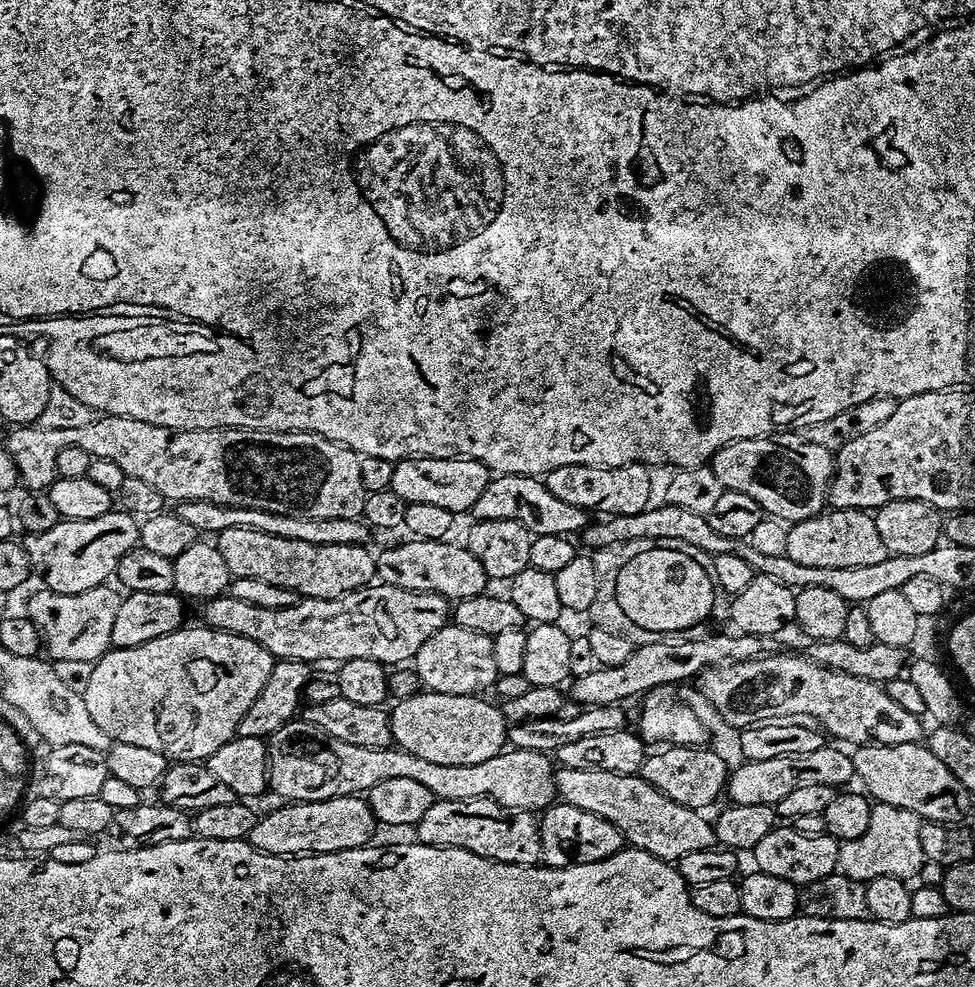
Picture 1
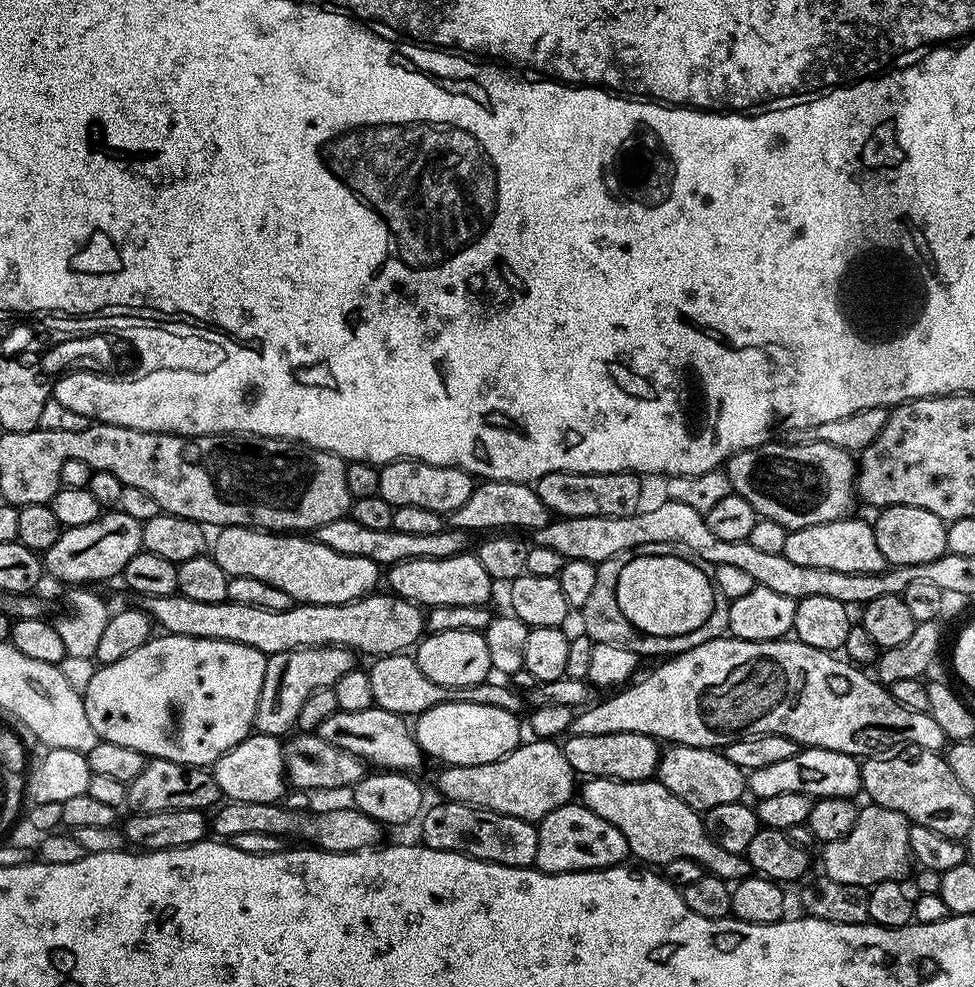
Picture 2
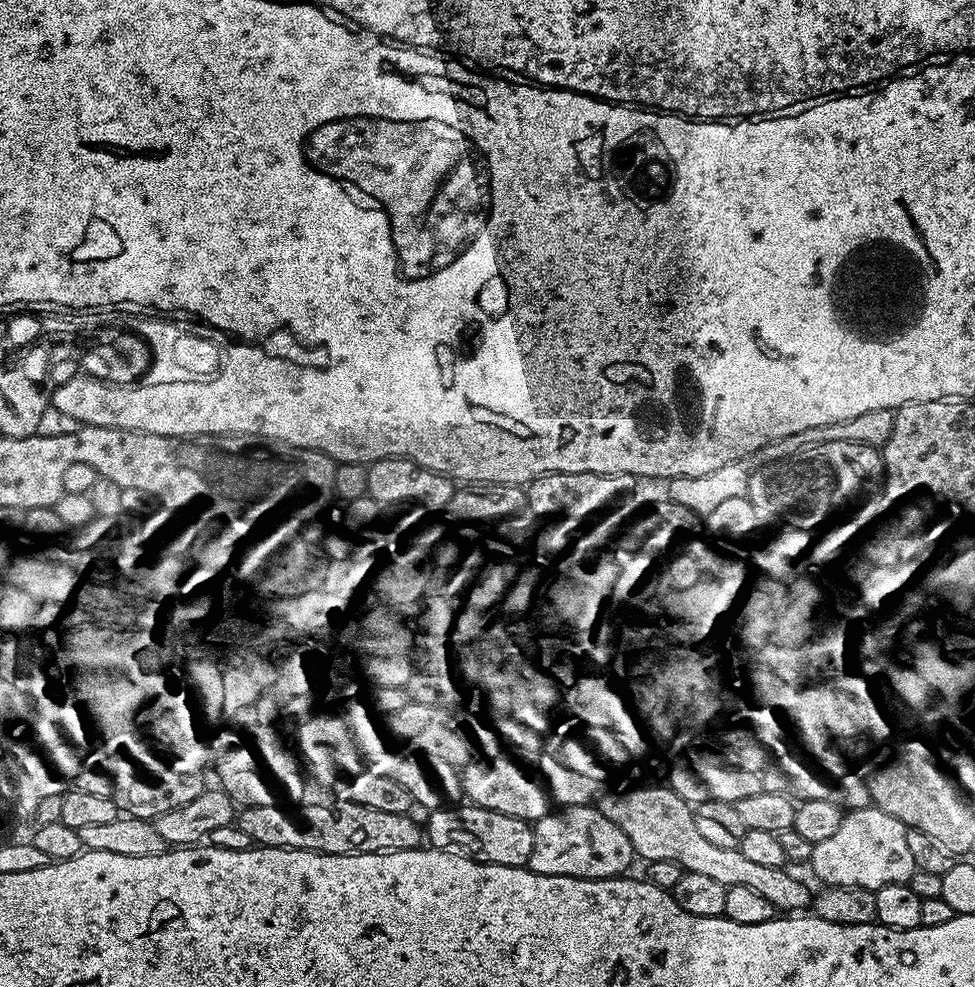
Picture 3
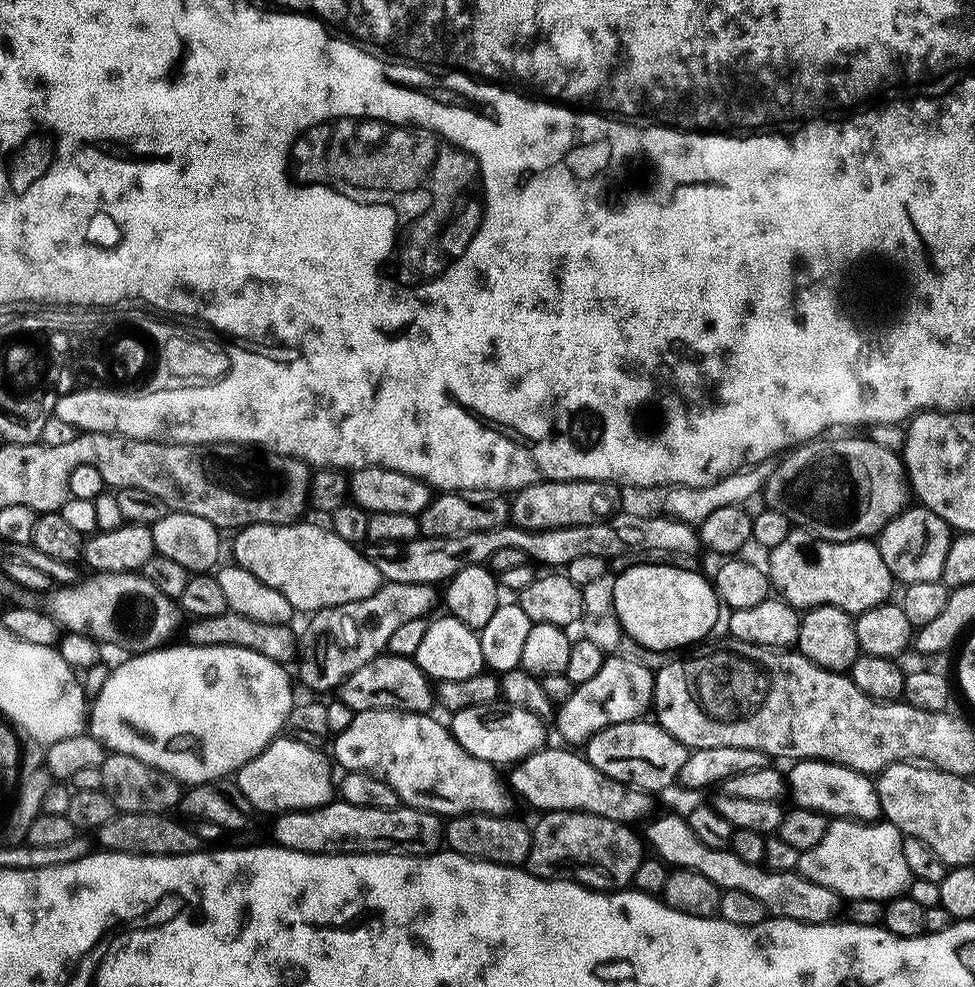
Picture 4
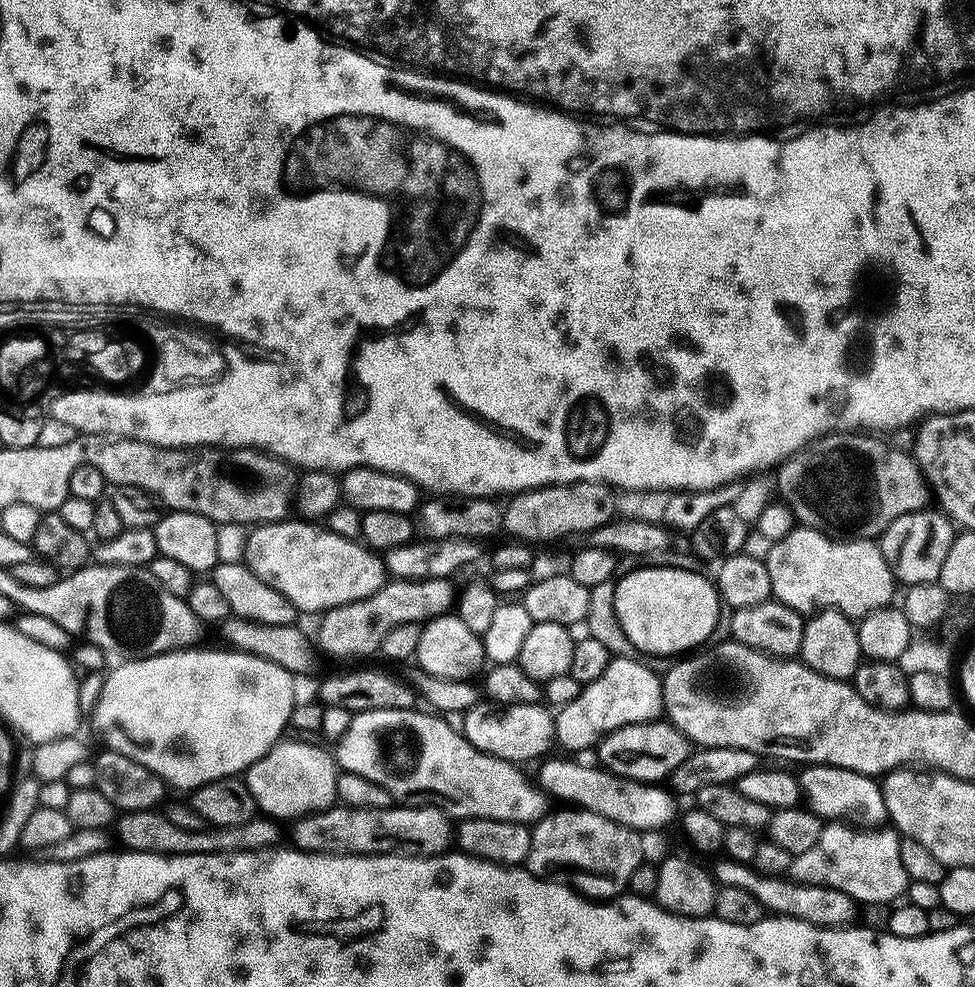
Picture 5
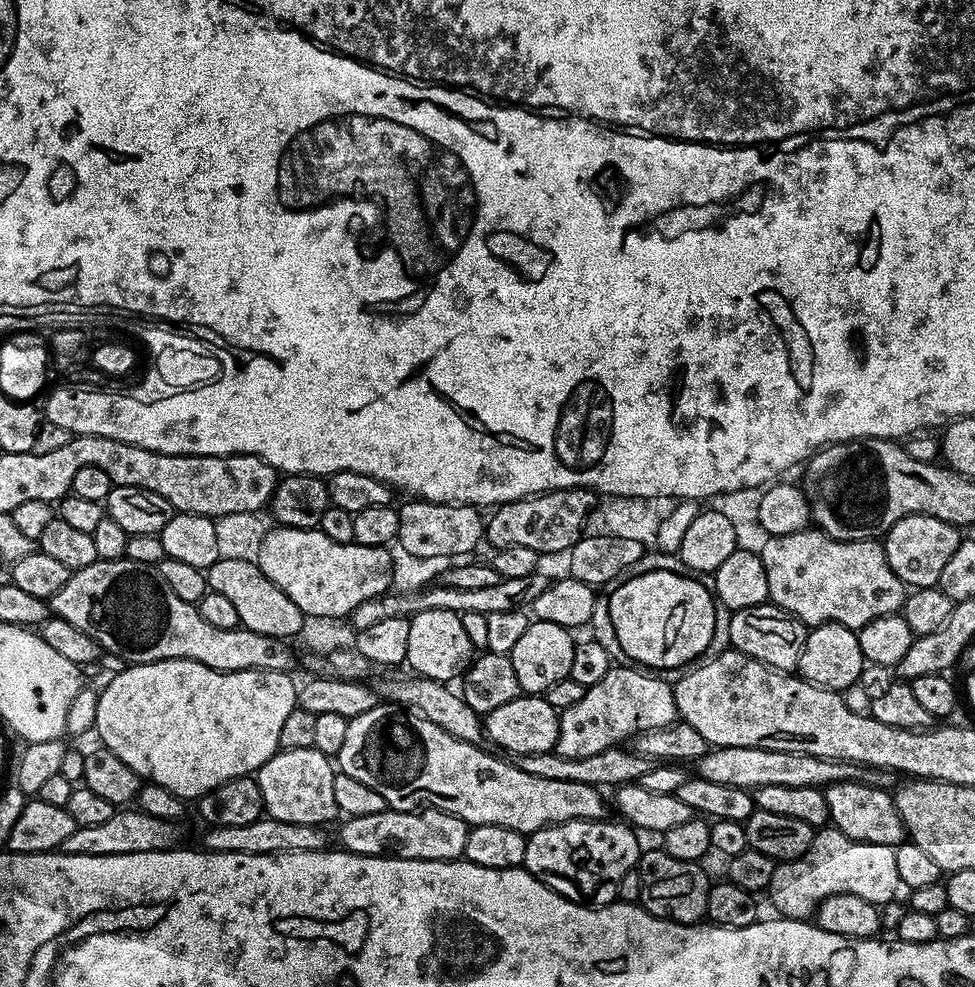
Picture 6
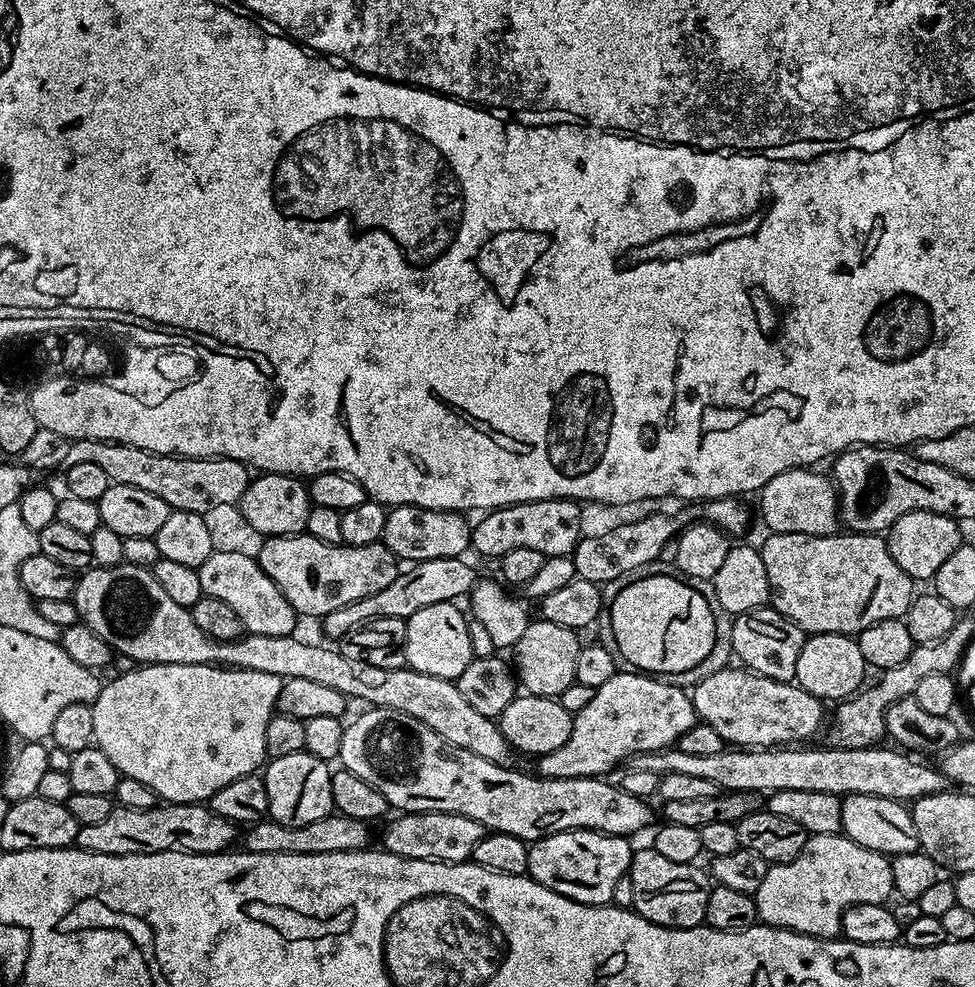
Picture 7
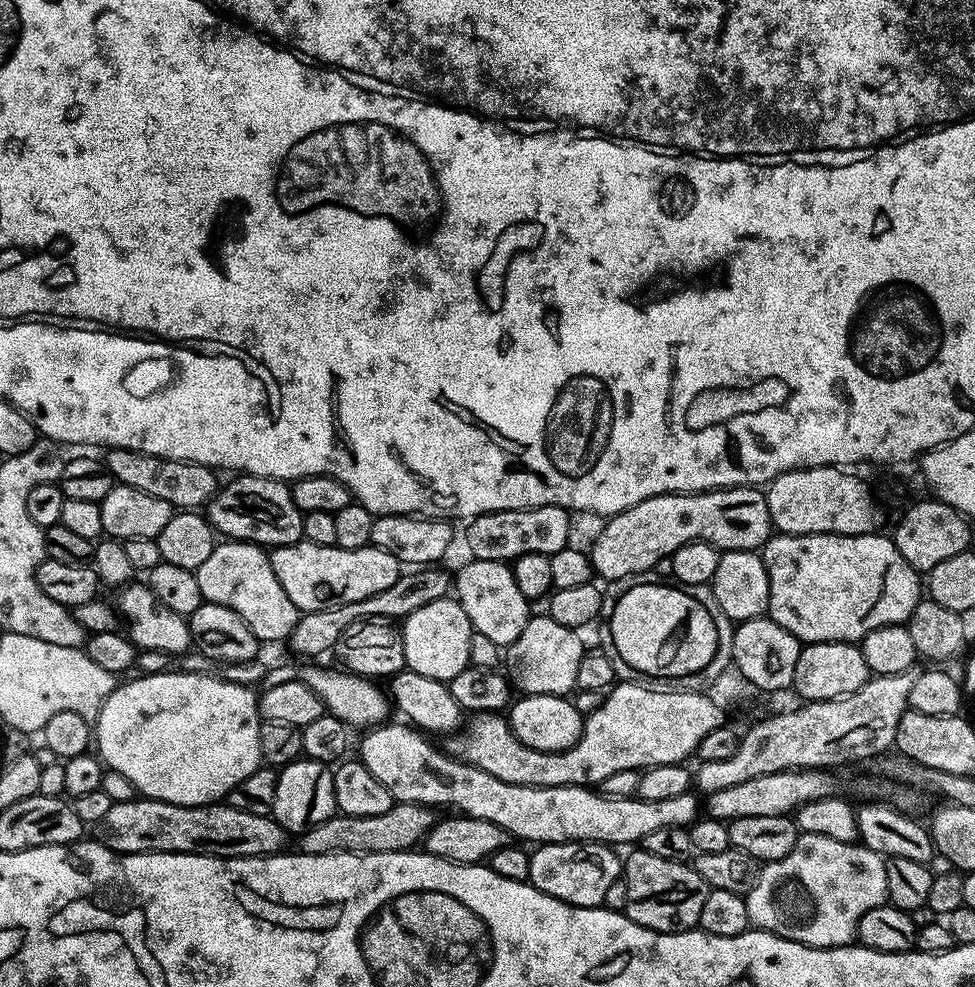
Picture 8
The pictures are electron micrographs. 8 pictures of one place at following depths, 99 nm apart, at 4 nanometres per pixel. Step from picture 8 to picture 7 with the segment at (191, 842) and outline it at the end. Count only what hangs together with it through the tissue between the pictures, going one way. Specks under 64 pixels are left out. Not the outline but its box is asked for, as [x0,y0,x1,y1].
[75,803,237,856]

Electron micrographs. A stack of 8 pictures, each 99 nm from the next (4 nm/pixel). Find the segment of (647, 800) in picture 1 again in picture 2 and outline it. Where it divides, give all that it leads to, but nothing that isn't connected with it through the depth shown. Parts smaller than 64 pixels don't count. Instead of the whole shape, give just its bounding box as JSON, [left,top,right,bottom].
[578,776,749,882]

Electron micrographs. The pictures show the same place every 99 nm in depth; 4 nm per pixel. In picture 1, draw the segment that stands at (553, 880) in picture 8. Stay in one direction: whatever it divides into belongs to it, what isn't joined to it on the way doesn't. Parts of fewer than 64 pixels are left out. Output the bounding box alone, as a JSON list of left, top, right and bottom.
[539,802,626,868]

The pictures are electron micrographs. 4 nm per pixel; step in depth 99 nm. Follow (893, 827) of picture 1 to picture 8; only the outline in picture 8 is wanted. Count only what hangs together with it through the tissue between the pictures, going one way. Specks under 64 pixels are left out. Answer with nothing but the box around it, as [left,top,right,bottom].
[746,832,888,948]

